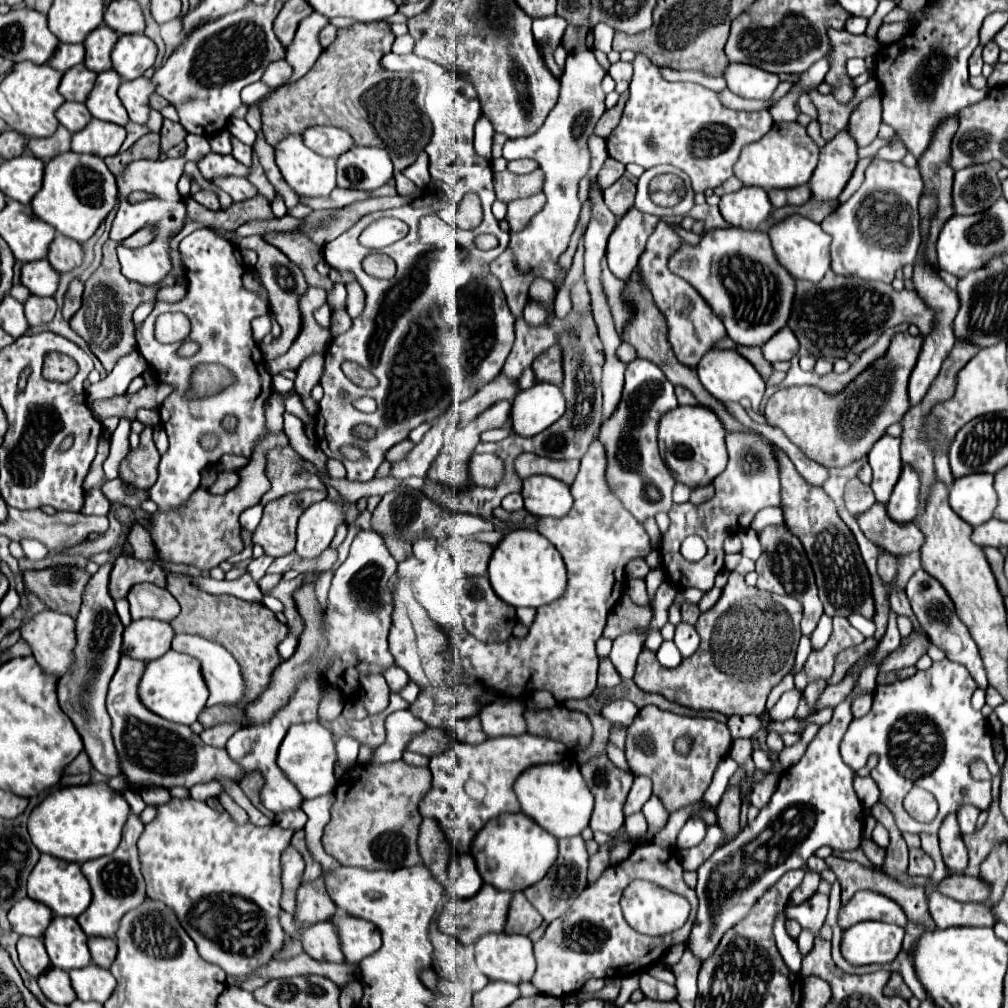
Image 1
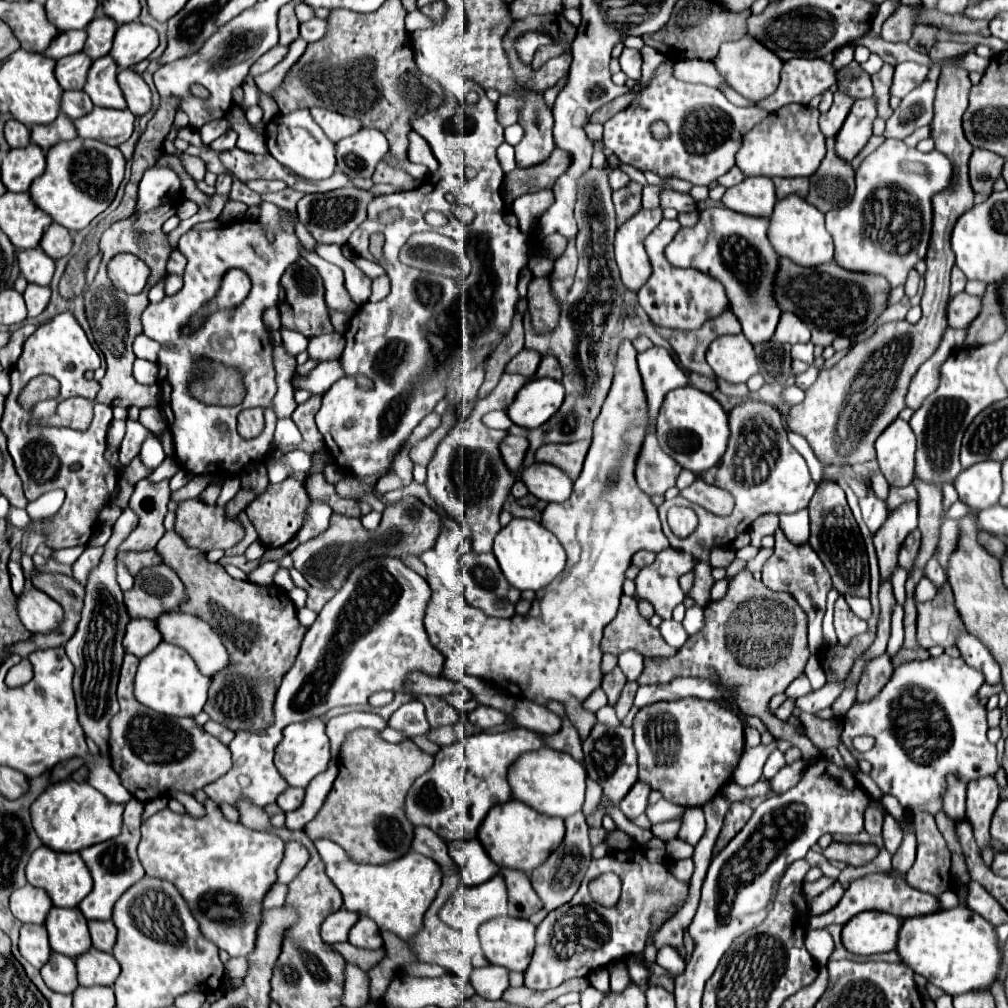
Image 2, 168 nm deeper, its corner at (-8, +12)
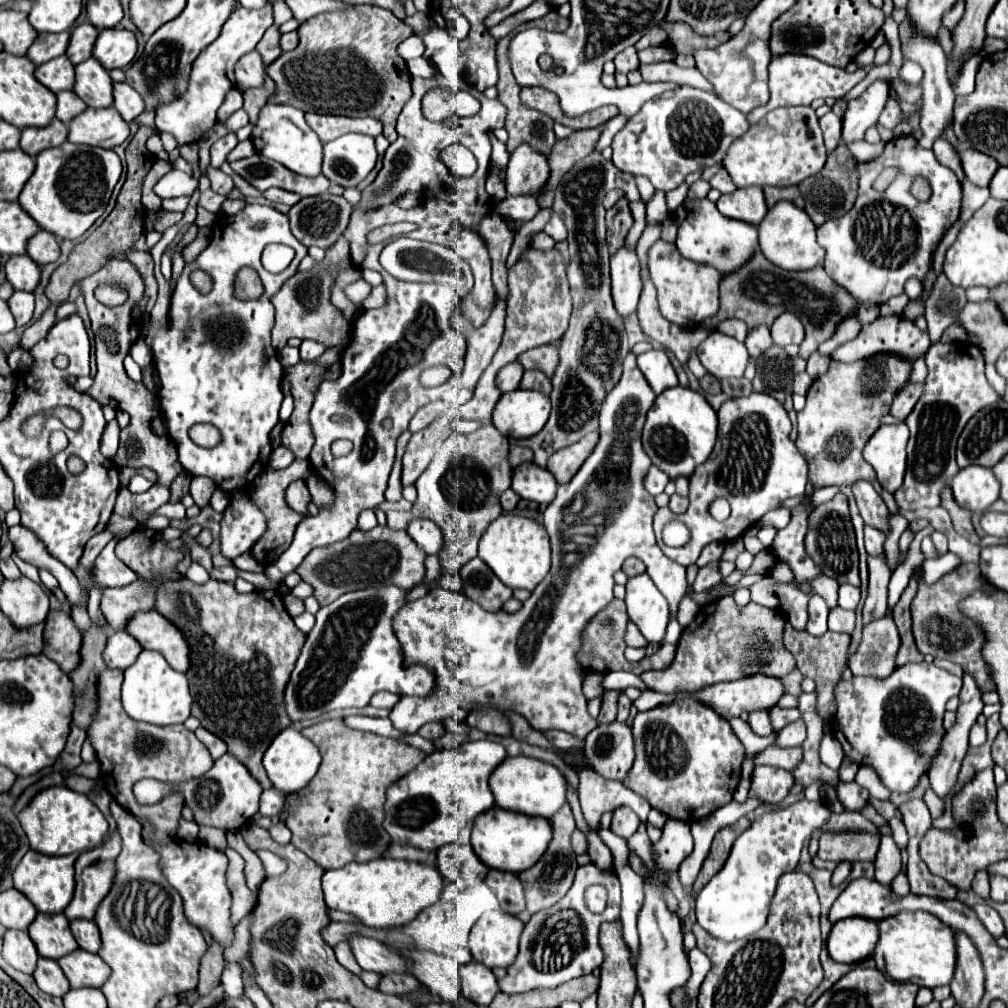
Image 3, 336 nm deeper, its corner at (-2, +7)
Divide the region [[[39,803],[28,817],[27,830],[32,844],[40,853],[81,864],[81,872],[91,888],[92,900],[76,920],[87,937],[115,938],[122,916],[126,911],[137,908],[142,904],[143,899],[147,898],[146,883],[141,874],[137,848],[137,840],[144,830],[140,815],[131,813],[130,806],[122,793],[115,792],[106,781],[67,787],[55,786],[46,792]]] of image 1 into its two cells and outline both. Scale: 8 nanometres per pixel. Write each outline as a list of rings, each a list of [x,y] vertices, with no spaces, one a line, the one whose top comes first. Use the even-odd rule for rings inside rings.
[[[106,781],[67,787],[55,786],[46,792],[45,797],[39,803],[28,817],[27,830],[32,844],[40,853],[78,864],[115,852],[121,842],[125,820],[131,813],[130,806],[122,793],[115,792]]]
[[[133,813],[129,814],[125,822],[121,842],[115,852],[95,858],[95,860],[88,860],[80,866],[92,892],[92,900],[88,908],[76,917],[87,937],[115,938],[119,921],[126,914],[126,911],[137,908],[139,904],[142,904],[143,899],[147,898],[146,883],[141,874],[137,848],[137,840],[142,835],[144,824],[140,819],[140,815],[137,816]]]

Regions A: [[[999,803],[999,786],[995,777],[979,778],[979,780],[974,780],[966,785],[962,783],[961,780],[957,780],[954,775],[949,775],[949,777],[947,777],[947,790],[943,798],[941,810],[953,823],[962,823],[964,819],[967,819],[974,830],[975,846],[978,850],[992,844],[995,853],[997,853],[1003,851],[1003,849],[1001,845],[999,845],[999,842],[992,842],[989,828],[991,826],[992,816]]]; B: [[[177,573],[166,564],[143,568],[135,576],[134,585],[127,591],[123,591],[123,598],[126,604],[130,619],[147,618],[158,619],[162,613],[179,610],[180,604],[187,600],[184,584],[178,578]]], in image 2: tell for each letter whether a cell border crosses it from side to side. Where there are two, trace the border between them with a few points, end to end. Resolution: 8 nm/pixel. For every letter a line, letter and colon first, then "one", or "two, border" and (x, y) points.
A: two, border (967, 785), (965, 800), (966, 818)
B: one

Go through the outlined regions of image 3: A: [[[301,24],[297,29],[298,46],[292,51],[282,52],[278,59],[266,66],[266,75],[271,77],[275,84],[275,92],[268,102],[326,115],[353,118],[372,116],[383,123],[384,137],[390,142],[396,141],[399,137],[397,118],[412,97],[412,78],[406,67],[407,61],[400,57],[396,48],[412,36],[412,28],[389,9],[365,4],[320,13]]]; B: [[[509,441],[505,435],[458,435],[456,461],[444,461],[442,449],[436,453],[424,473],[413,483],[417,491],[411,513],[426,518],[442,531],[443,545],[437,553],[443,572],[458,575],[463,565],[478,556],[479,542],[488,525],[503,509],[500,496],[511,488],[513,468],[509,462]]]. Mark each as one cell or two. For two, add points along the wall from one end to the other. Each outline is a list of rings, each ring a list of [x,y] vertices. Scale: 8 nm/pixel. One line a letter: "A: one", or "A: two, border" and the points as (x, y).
A: one
B: one

